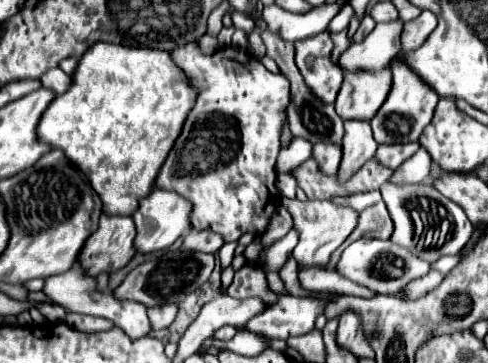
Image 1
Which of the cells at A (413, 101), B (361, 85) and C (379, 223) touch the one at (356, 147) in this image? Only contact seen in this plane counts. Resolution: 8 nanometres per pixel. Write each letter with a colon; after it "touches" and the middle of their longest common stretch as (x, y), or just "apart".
A: touches (372, 133)
B: touches (356, 119)
C: apart

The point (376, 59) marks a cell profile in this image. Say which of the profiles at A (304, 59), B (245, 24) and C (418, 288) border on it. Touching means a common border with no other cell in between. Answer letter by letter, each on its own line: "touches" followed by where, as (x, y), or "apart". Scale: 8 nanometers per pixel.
A: touches (340, 67)
B: apart
C: apart

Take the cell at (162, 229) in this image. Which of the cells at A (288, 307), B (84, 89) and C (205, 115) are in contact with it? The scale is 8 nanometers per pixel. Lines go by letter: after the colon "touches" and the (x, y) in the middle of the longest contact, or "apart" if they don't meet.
A: apart
B: touches (141, 199)
C: touches (181, 196)

